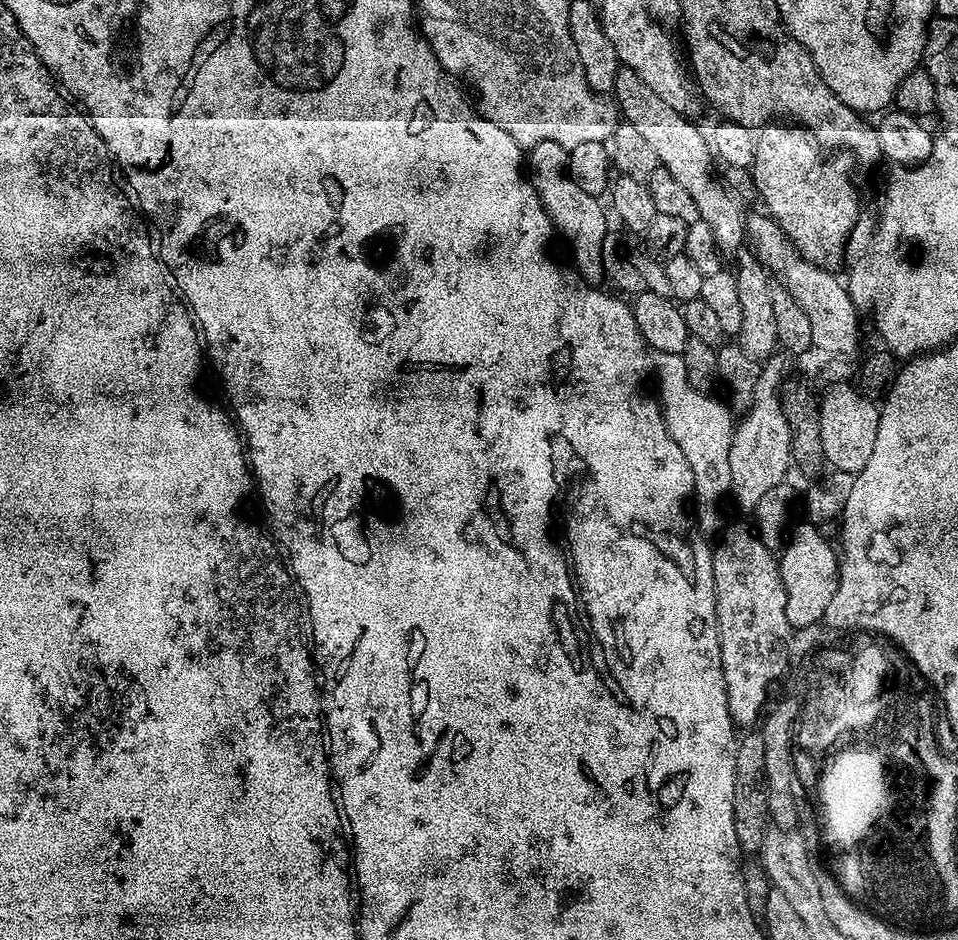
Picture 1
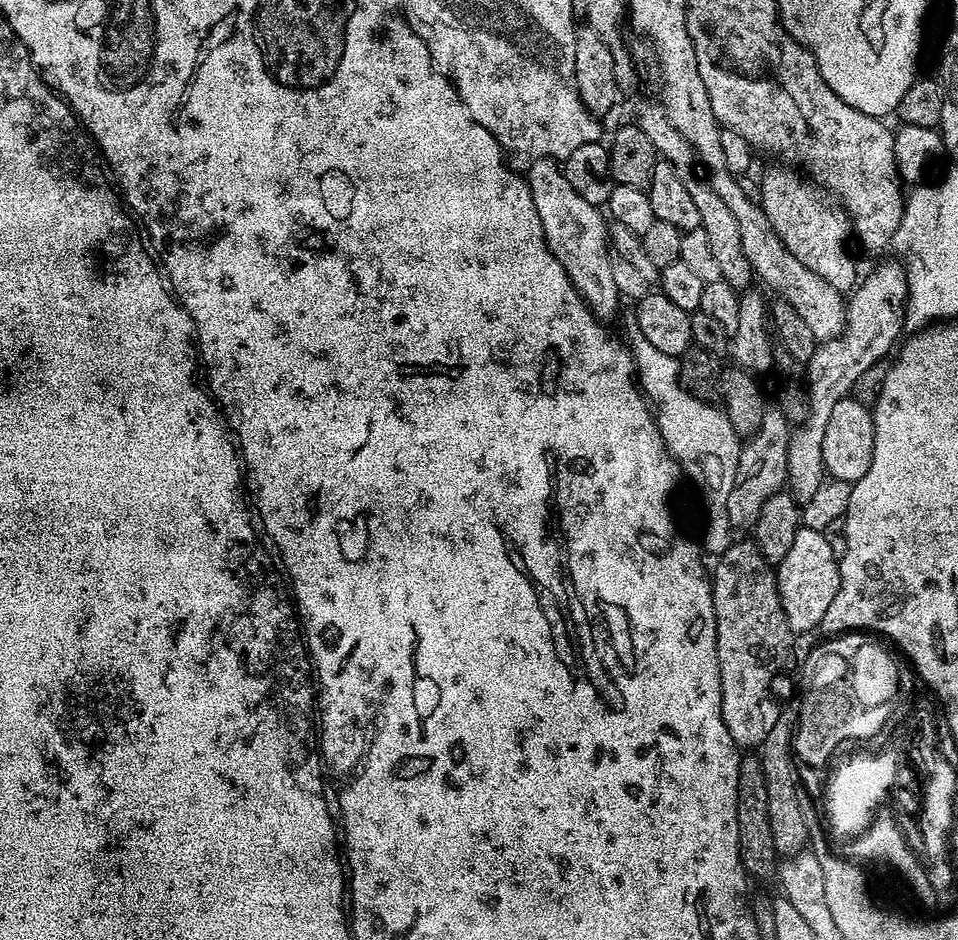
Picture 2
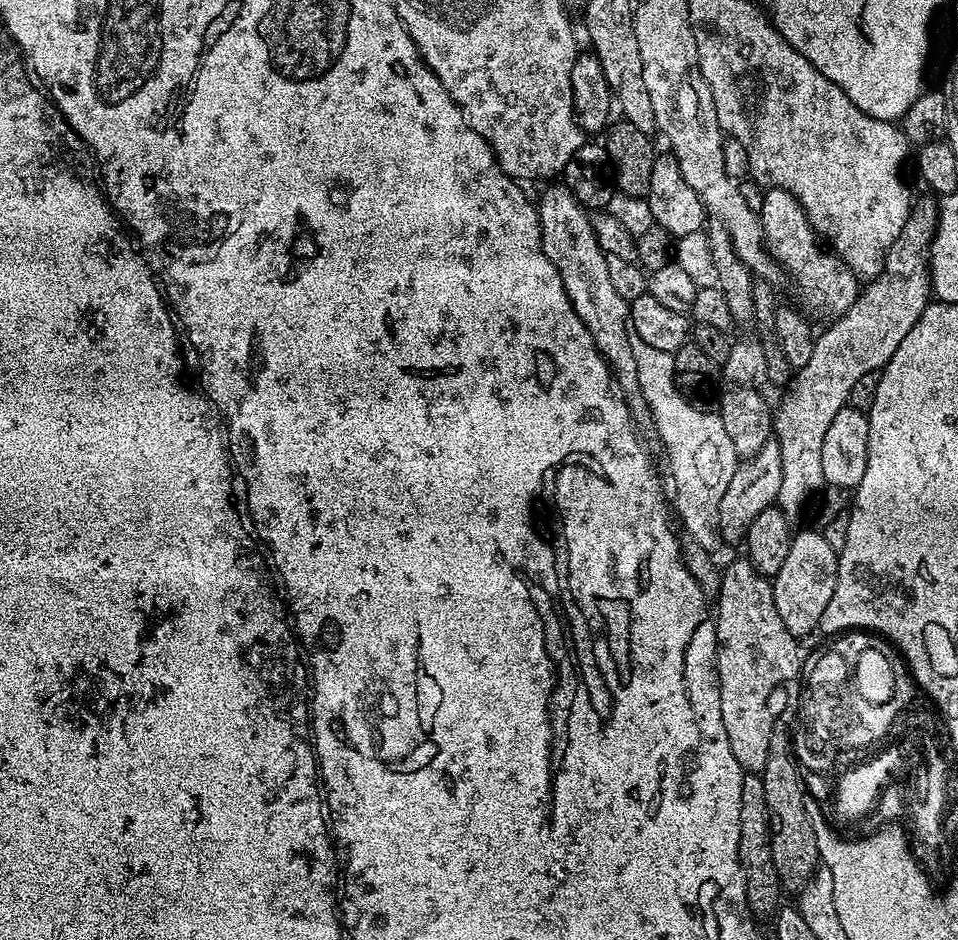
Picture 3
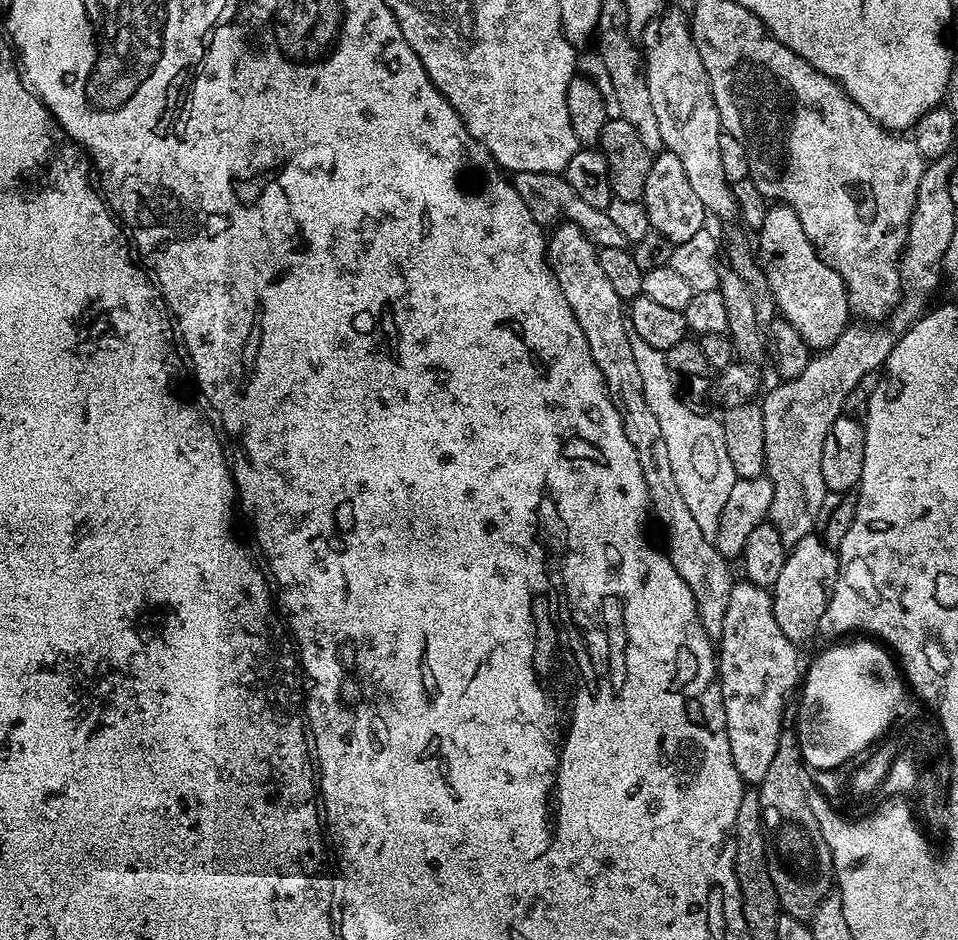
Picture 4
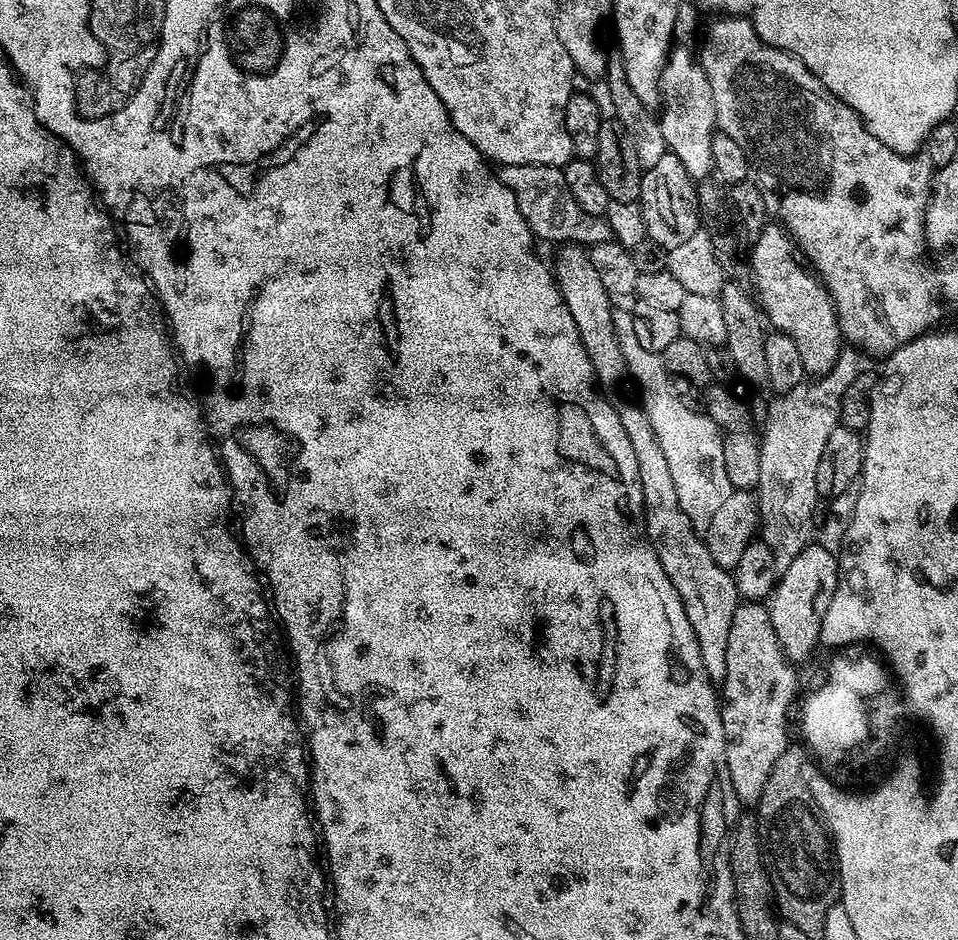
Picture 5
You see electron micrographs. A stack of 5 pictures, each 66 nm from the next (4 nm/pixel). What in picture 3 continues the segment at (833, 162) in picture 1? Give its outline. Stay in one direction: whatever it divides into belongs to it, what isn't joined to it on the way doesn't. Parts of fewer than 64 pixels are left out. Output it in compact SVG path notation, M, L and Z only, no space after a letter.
M770 188L764 192L759 214L768 252L779 262L790 280L796 283L801 298L810 304L816 304L828 318L846 314L846 310L850 310L850 306L854 306L860 296L861 281L840 261L835 252L825 247L800 203L786 190Z

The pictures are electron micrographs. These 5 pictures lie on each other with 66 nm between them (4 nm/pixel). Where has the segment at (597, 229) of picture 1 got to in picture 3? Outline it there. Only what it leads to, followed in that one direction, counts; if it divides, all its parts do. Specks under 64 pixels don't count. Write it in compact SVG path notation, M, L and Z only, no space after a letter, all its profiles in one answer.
M557 182L541 194L538 211L542 250L546 258L554 262L554 270L558 270L562 286L566 286L566 294L578 318L582 318L586 330L590 330L590 338L594 338L594 346L608 363L608 371L612 374L624 405L632 415L633 424L642 433L645 441L655 441L656 423L652 421L652 411L640 389L638 361L634 358L634 346L630 346L630 338L633 335L628 319L630 302L622 298L622 294L618 294L618 289L612 284L606 267L606 254L594 232L589 209L576 201L576 195L568 189L567 184Z

